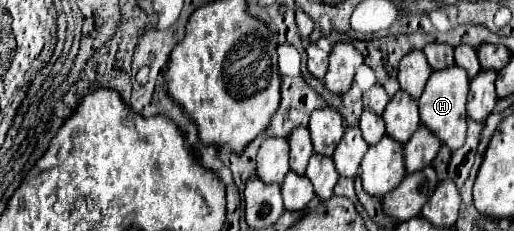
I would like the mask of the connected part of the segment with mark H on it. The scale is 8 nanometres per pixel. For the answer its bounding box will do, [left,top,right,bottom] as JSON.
[418,67,470,149]

